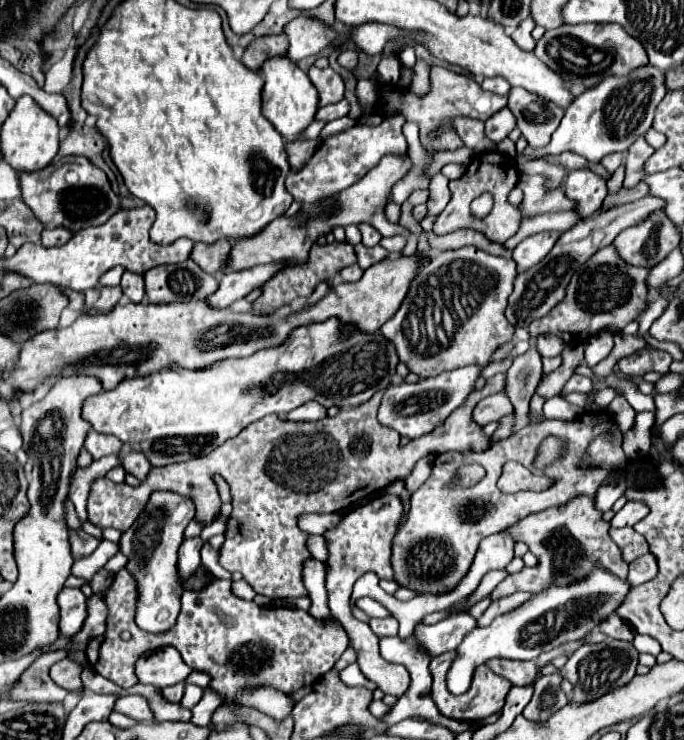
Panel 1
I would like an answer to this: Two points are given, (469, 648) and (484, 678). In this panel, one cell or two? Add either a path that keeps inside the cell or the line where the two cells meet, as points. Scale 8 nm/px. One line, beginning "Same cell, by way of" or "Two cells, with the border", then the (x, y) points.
Two cells, with the border (457, 650), (456, 660), (449, 666), (447, 674), (449, 692), (454, 693), (454, 695), (460, 696), (468, 692), (475, 668), (478, 665), (486, 664)

